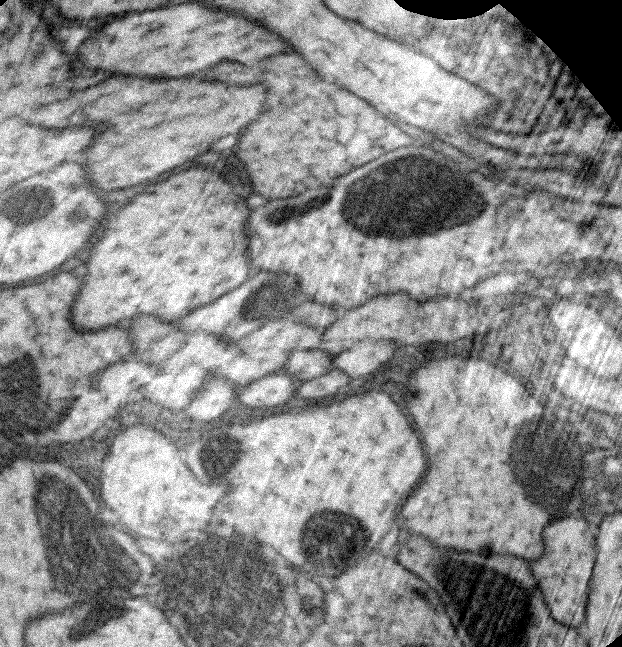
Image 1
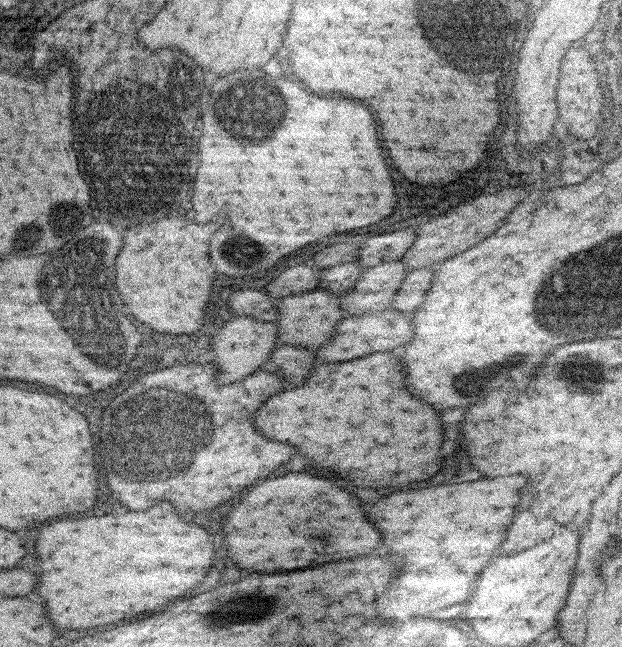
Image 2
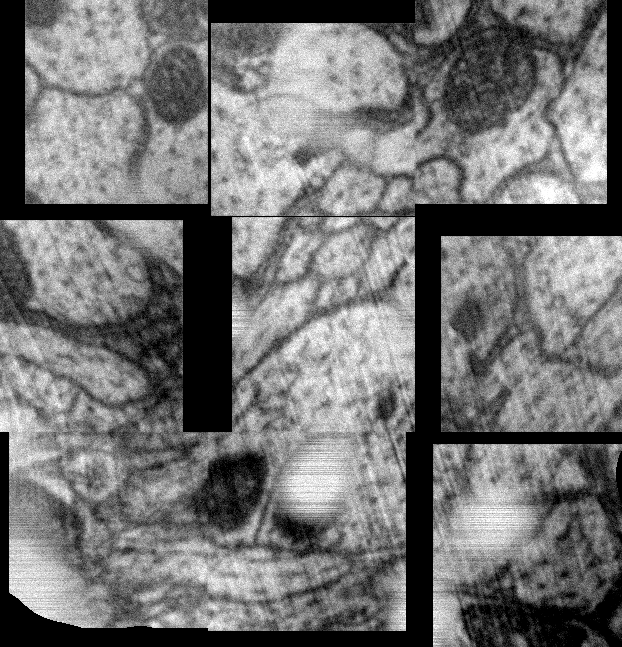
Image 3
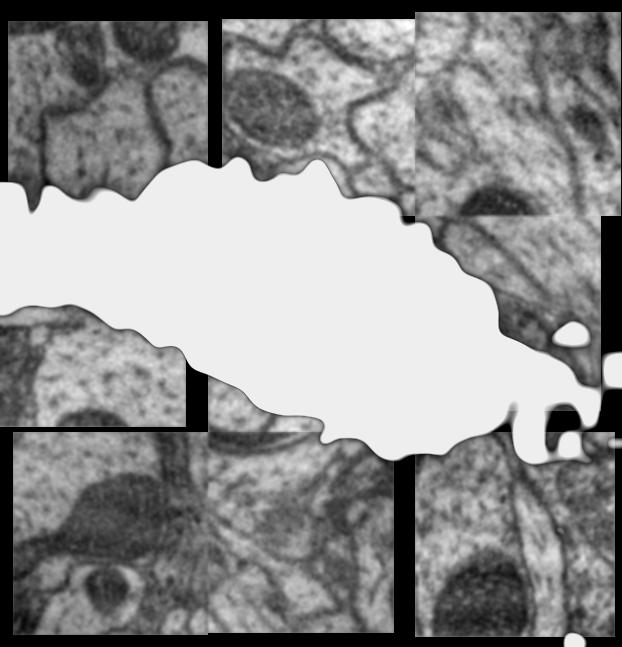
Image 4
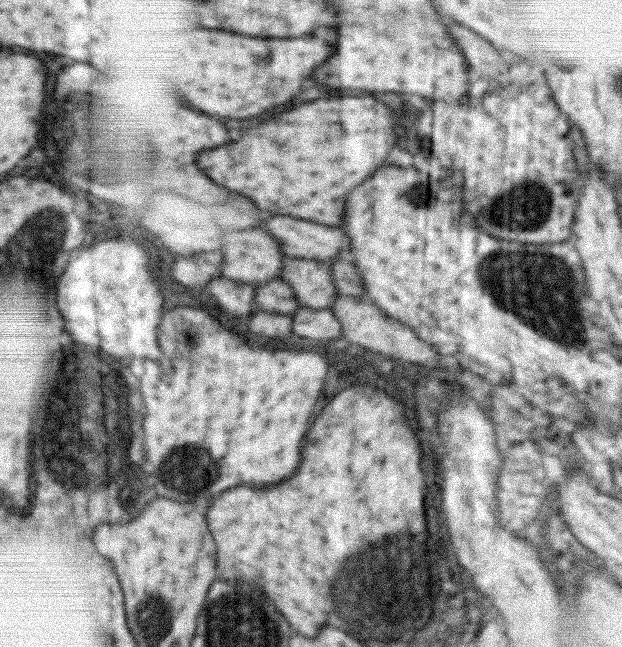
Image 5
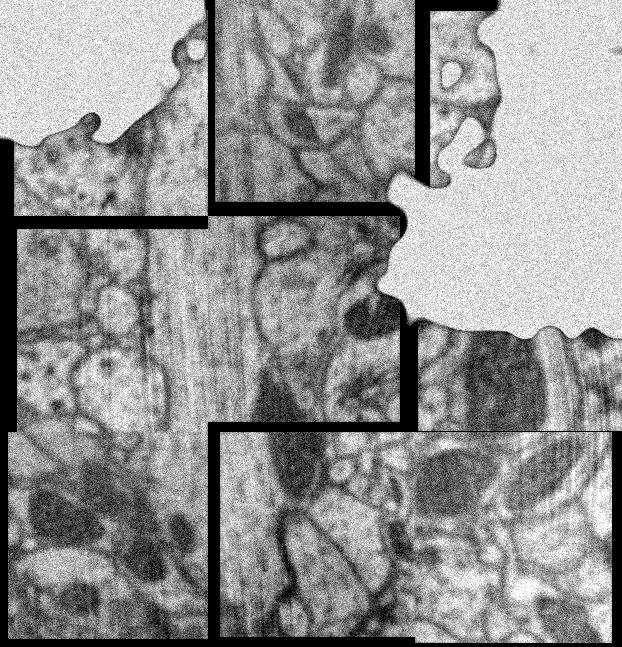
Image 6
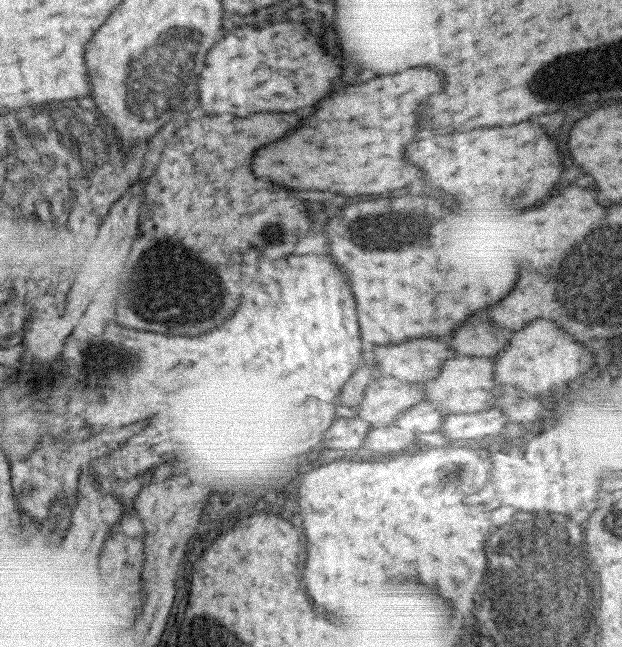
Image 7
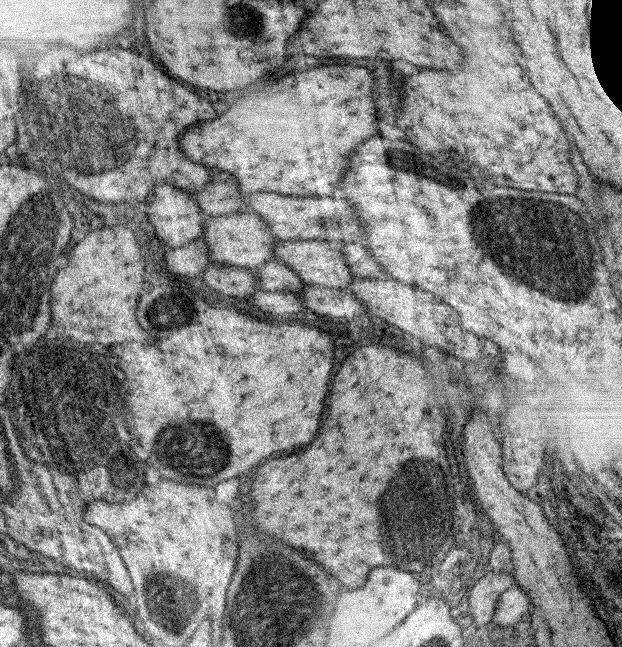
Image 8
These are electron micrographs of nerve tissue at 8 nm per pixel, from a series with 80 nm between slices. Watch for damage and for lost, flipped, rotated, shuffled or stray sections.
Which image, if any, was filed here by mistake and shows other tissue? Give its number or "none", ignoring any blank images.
6

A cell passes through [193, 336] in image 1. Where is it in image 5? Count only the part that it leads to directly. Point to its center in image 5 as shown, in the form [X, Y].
[252, 255]

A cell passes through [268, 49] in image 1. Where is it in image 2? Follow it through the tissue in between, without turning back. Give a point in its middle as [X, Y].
[520, 598]

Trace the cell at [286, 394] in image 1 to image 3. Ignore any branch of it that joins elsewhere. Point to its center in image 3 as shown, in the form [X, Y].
[315, 172]

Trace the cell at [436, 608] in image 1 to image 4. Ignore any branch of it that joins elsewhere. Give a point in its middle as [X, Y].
[106, 170]

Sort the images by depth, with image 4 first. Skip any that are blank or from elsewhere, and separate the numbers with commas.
4, 7, 3, 5, 2, 8, 1

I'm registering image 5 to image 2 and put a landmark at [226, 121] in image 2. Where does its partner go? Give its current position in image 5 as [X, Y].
[170, 453]

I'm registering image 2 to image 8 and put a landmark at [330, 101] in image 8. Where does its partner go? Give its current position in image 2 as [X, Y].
[413, 445]

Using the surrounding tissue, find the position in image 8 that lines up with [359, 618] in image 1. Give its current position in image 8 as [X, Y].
[157, 516]

